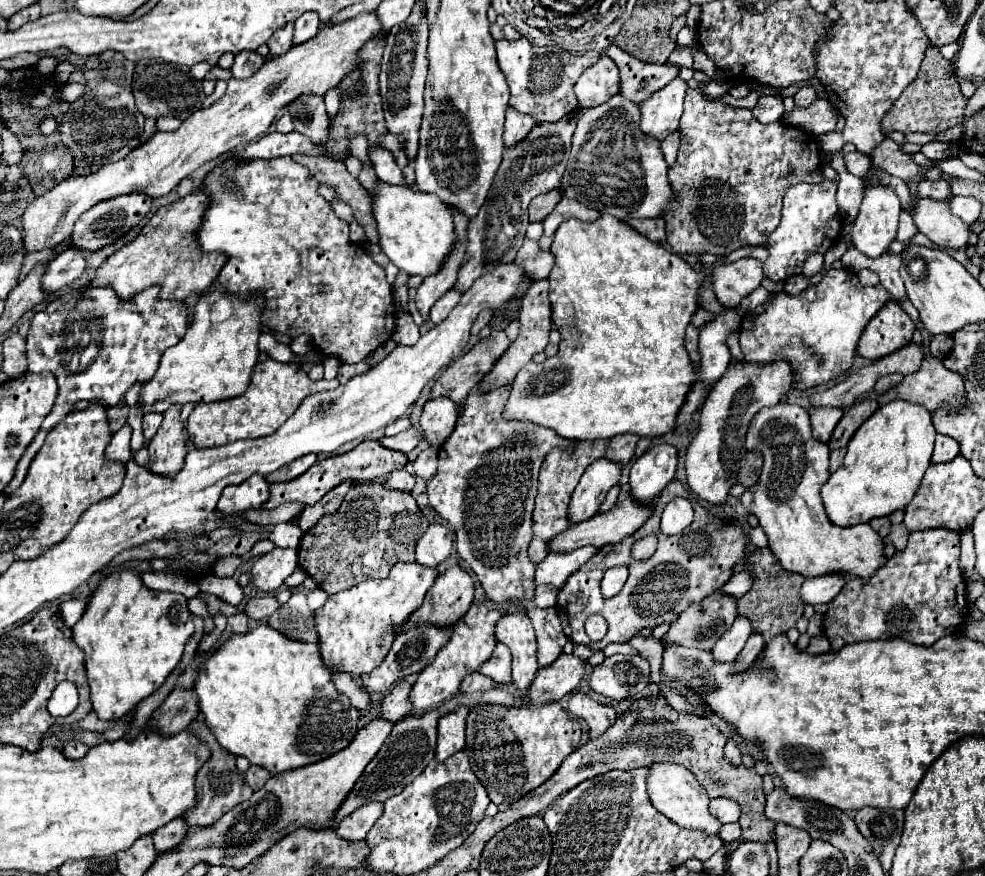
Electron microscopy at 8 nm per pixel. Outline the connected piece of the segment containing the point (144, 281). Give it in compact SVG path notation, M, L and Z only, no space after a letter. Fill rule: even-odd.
M191 192L183 200L171 202L159 208L141 234L95 272L91 286L113 286L121 300L129 300L143 288L159 284L163 300L185 300L189 294L203 294L219 276L219 270L227 262L221 252L203 252L195 240L197 230L207 212L209 198L203 192Z

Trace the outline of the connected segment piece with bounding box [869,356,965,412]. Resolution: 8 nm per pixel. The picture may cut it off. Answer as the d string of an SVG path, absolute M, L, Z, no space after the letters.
M935 356L923 358L919 372L907 374L905 380L885 396L877 396L875 392L869 398L877 398L879 404L887 404L891 400L903 398L915 404L925 406L929 412L939 408L939 404L957 406L957 400L965 398L963 378L957 372L951 372L943 366L943 360Z

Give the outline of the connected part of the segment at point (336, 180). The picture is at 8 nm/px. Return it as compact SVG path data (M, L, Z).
M295 154L293 160L307 166L313 174L321 174L321 184L325 182L331 184L339 192L339 196L353 208L355 220L365 228L366 241L372 244L379 243L367 190L359 186L359 180L345 170L345 164L341 160L333 160L327 156L307 156L307 154Z

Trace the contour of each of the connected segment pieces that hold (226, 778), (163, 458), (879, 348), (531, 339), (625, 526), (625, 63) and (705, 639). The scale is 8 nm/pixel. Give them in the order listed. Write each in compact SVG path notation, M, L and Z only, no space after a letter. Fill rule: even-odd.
M193 720L189 724L189 728L195 732L197 738L201 738L203 742L209 744L211 748L211 758L207 760L207 764L199 770L197 774L197 804L193 810L189 810L183 820L187 822L187 826L211 826L213 822L217 822L225 812L229 812L231 808L235 808L237 804L245 802L251 798L253 790L249 788L249 784L245 782L245 776L237 772L235 768L235 756L231 752L227 752L225 748L219 746L219 742L215 740L215 736L209 732L209 728L205 726L205 722L201 720Z
M171 406L163 414L163 424L155 438L149 442L149 462L147 470L163 474L163 476L175 476L181 472L187 456L185 448L185 430L179 420L179 406Z
M889 302L877 316L867 324L857 352L867 360L879 360L903 346L907 346L913 338L915 322L909 314L897 304Z
M535 280L527 294L523 296L521 310L519 310L519 322L521 322L521 332L519 338L507 348L507 352L499 358L495 368L483 378L479 388L495 388L495 386L505 386L513 382L517 372L533 358L533 354L543 352L547 342L549 342L549 330L551 330L551 302L549 302L549 282L547 280Z
M621 492L617 504L609 512L601 512L601 514L593 516L591 520L581 522L573 528L567 528L559 536L555 536L549 542L549 552L573 552L575 548L581 548L581 546L587 546L587 544L591 544L595 548L601 548L605 544L617 544L625 536L635 534L645 524L645 520L651 516L651 512L653 512L653 504L639 504L637 500L633 500L631 492Z
M609 46L605 54L619 66L621 70L621 94L635 102L641 104L647 100L653 92L661 90L669 80L677 76L677 66L667 66L667 64L647 64L637 60L635 56L619 50L617 46Z
M713 592L711 596L707 596L703 602L699 604L693 604L689 606L669 628L669 632L663 636L663 644L665 646L673 646L673 644L679 644L679 646L687 646L687 648L699 648L699 650L711 650L715 640L719 640L719 636L731 628L731 624L735 622L737 618L737 612L735 612L735 598L731 596L725 596L721 592Z

